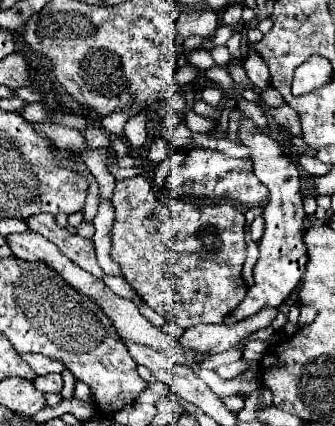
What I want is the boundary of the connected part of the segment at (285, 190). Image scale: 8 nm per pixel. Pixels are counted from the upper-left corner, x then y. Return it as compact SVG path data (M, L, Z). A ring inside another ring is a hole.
M251 118L241 120L239 126L239 140L251 148L253 164L255 164L255 176L269 188L269 204L265 206L263 218L265 218L265 234L259 242L261 254L253 268L255 284L247 290L245 300L231 312L233 318L243 320L251 314L259 312L267 306L281 306L289 294L295 290L295 286L301 282L305 264L307 264L307 248L303 244L303 228L305 228L305 212L303 212L303 200L301 200L301 176L295 166L295 162L281 154L283 146L275 142L273 138L265 134L255 134L255 122Z

